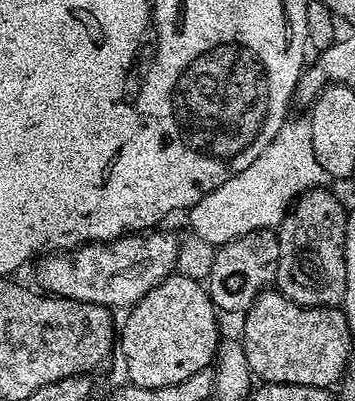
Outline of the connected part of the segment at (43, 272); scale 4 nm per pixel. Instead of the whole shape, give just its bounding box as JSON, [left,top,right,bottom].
[31,231,181,310]

